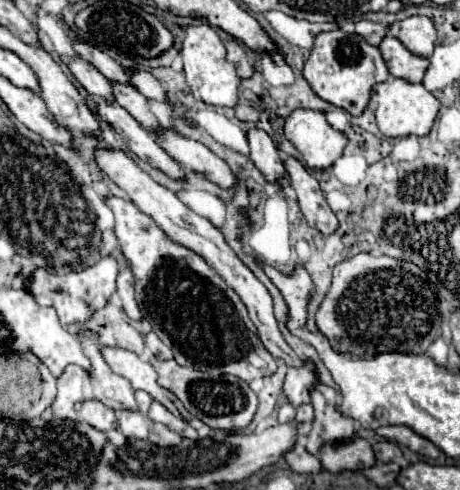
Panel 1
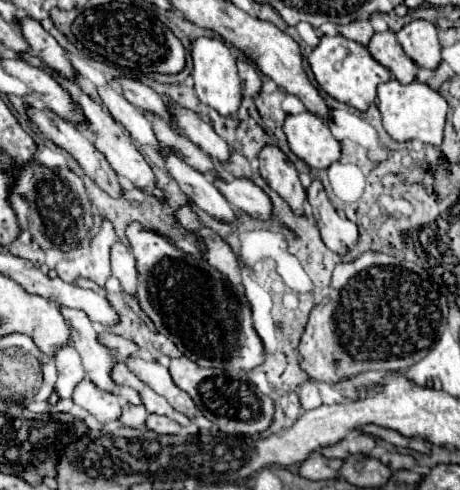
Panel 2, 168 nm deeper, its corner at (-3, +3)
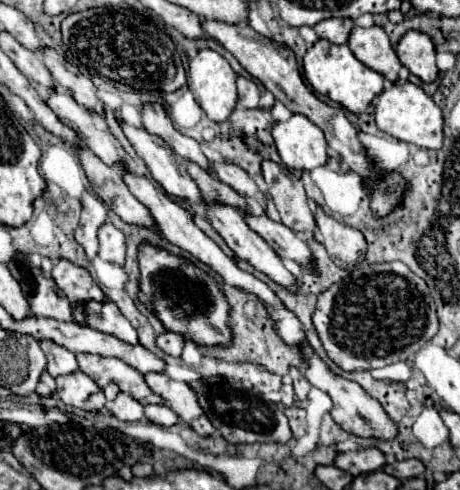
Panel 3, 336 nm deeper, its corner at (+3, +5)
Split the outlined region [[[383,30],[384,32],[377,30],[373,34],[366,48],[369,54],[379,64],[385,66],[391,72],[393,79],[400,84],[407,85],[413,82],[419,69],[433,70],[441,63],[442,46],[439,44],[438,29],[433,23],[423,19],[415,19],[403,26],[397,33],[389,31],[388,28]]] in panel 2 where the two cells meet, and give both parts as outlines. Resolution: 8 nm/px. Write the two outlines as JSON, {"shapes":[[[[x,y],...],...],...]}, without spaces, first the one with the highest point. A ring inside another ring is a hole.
{"shapes":[[[[415,19],[396,33],[403,52],[419,69],[433,70],[442,61],[438,29],[433,23]]],[[[388,28],[383,30],[384,32],[377,30],[373,34],[366,46],[367,51],[391,72],[394,80],[403,85],[410,84],[416,79],[419,66],[403,52],[396,33],[389,31]]]]}

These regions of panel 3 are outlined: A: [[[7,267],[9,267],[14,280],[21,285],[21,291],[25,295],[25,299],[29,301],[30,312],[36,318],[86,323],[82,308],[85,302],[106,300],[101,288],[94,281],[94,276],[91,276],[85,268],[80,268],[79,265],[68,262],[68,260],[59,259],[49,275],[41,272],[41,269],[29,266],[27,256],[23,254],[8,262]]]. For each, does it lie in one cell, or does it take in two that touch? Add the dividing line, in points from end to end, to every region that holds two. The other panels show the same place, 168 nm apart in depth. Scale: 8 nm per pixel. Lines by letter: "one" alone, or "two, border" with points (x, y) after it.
A: two, border (47, 276), (68, 300), (73, 310), (74, 320)

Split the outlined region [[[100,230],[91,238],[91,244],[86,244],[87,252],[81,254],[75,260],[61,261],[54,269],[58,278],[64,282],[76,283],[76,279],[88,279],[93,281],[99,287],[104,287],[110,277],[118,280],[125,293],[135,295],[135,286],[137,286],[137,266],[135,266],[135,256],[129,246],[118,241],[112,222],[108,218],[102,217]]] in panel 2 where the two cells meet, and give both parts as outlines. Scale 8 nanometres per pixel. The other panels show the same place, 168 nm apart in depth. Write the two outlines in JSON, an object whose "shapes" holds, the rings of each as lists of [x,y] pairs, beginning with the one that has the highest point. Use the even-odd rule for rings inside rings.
{"shapes":[[[[102,217],[100,230],[91,238],[91,244],[86,244],[87,252],[81,254],[75,260],[61,261],[54,269],[57,272],[58,278],[64,282],[76,283],[76,279],[88,279],[93,281],[99,287],[104,287],[110,277],[112,277],[110,265],[110,249],[112,243],[118,241],[112,222],[108,218]]],[[[123,242],[112,243],[110,249],[110,265],[112,278],[118,280],[125,293],[135,295],[137,286],[137,266],[135,266],[135,256],[129,246]]]]}

